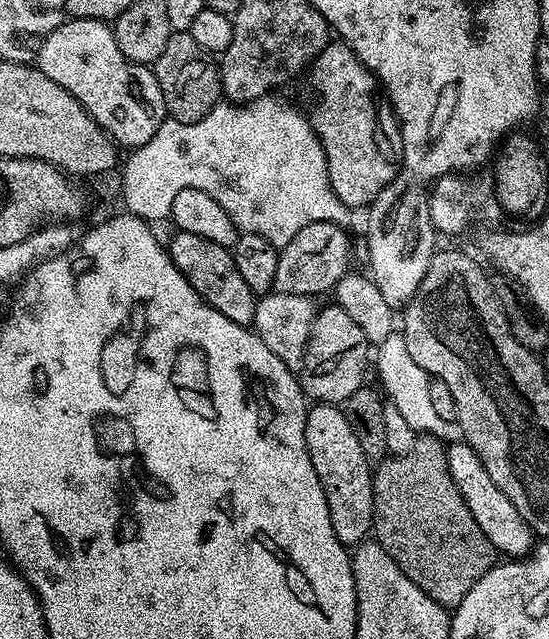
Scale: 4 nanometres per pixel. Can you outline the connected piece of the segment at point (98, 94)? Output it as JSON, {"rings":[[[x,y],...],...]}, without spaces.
{"rings":[[[67,18],[52,33],[48,33],[36,47],[36,66],[44,73],[44,77],[52,77],[60,89],[68,89],[86,112],[105,129],[106,134],[122,149],[133,149],[152,141],[156,129],[167,119],[164,97],[160,93],[160,85],[156,81],[153,70],[144,63],[130,63],[120,53],[120,45],[116,45],[114,28],[109,22],[101,19]]]}

